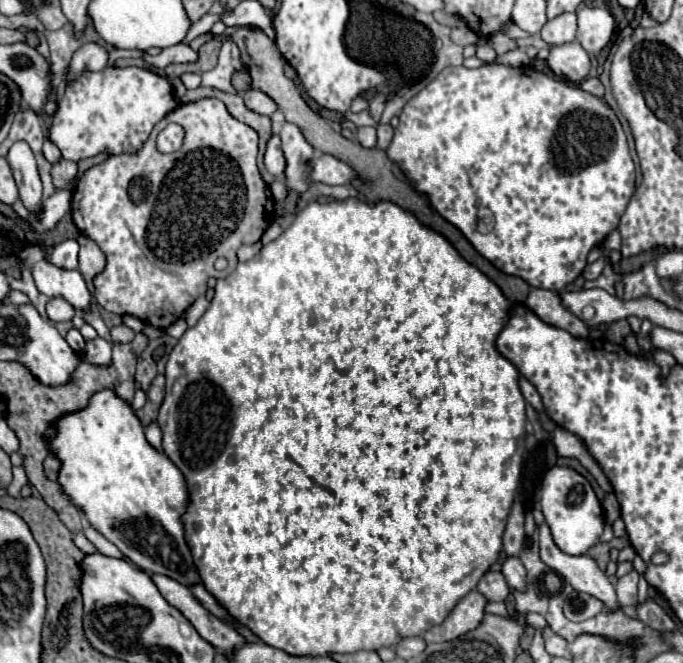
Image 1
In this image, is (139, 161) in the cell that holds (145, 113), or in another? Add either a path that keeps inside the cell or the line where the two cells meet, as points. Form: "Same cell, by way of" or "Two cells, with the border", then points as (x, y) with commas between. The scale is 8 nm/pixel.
Two cells, with the border (110, 156), (138, 151), (149, 138), (155, 125), (173, 109), (176, 109), (178, 104)

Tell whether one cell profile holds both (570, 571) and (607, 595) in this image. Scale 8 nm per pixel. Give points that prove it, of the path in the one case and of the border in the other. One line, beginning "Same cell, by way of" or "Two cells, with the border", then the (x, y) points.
Same cell, by way of (595, 576)

